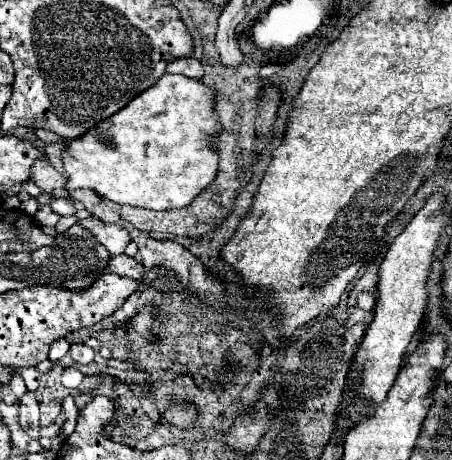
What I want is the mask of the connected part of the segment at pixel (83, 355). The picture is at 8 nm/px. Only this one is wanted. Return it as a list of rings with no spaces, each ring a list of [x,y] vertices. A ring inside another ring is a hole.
[[[74,344],[70,346],[70,356],[78,364],[90,364],[94,360],[94,350],[86,348],[84,344]]]

